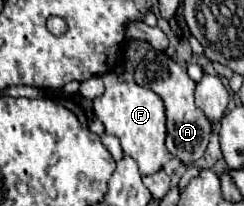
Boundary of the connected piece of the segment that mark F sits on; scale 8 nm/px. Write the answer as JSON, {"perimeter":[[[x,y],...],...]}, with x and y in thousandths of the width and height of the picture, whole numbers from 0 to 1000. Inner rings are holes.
{"perimeter":[[[430,359],[430,456],[381,485],[381,544],[422,592],[430,641],[488,670],[512,748],[553,767],[570,835],[627,845],[701,767],[676,728],[676,524],[668,485],[619,437],[553,398],[488,398],[471,359]]]}

